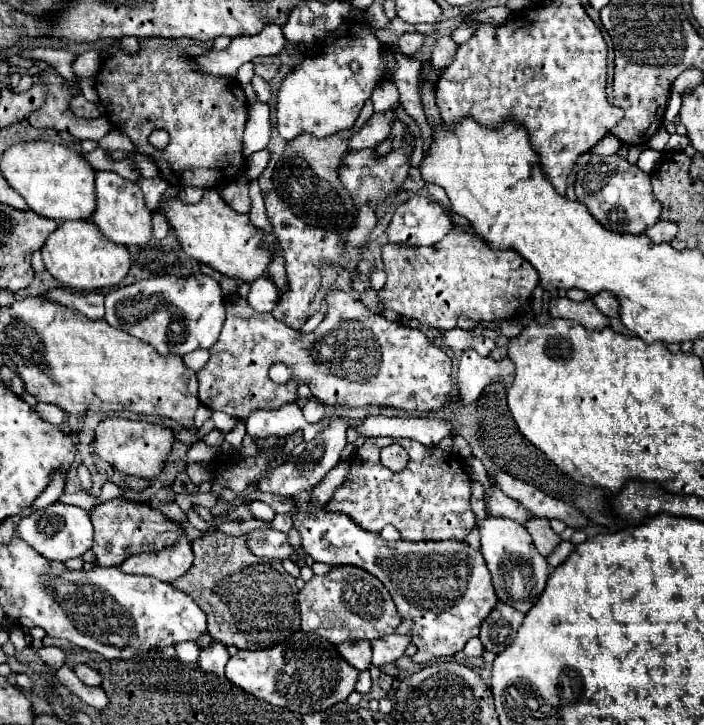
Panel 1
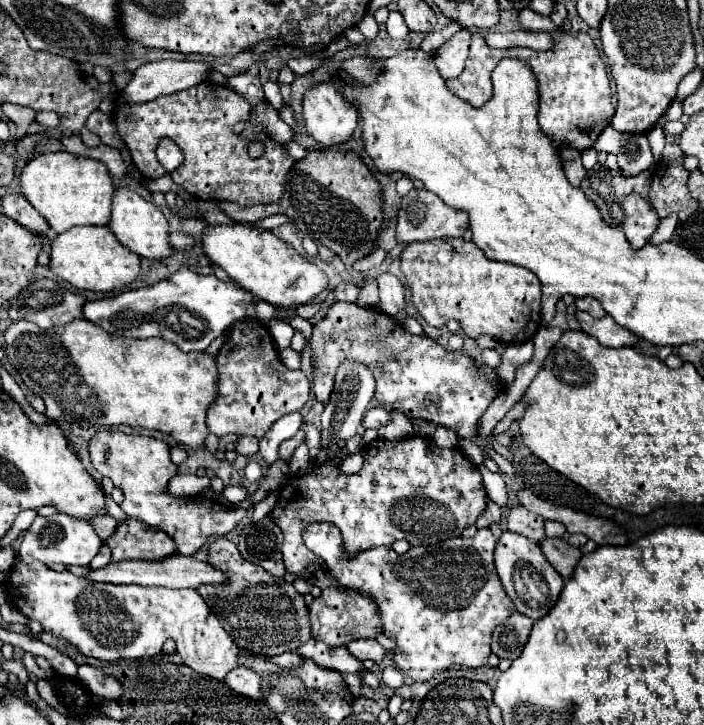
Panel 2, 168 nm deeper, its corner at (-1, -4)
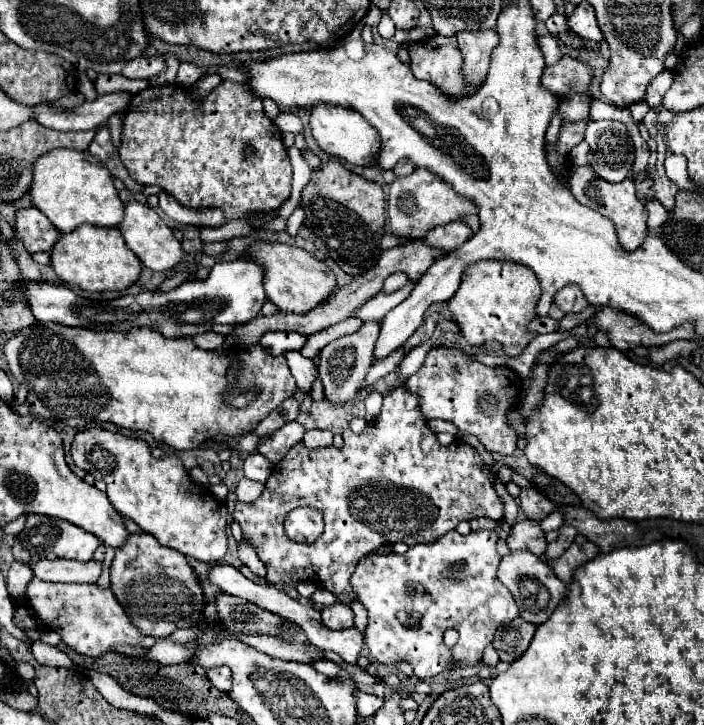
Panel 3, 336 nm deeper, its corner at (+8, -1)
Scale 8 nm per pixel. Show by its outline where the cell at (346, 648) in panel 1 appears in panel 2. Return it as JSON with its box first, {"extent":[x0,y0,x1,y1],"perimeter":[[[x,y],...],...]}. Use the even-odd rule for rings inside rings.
{"extent":[297,638,363,674],"perimeter":[[[311,638],[303,646],[299,646],[297,652],[301,656],[305,656],[305,658],[315,660],[323,668],[339,670],[343,674],[361,674],[363,672],[363,662],[361,660],[355,660],[355,656],[351,656],[345,646],[329,648],[327,644]]]}

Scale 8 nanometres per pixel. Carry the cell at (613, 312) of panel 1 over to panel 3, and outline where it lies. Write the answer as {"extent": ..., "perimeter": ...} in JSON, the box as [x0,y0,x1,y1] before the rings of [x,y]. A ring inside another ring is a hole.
{"extent":[554,285,588,313],"perimeter":[[[566,285],[554,295],[554,303],[564,311],[564,313],[582,313],[588,307],[588,301],[582,295],[582,289],[578,285]]]}

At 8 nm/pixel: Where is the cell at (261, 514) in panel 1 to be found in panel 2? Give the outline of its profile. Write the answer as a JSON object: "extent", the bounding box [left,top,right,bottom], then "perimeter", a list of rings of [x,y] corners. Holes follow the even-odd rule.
{"extent":[89,430,247,556],"perimeter":[[[111,430],[97,432],[89,442],[89,454],[95,470],[101,476],[113,480],[117,488],[123,490],[125,500],[121,508],[127,516],[143,520],[151,528],[167,532],[175,544],[179,554],[191,556],[201,550],[209,536],[223,536],[231,532],[247,514],[245,508],[225,508],[219,500],[203,498],[171,498],[165,494],[165,486],[169,478],[177,474],[177,466],[169,458],[169,444],[157,438],[137,436],[137,434],[121,434]]]}

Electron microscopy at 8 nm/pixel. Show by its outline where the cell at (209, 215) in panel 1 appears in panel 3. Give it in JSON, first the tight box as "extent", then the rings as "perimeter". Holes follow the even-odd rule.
{"extent":[250,243,336,313],"perimeter":[[[256,243],[250,251],[250,259],[260,263],[266,269],[264,277],[264,289],[268,299],[284,313],[306,313],[314,307],[320,307],[326,303],[326,299],[332,297],[336,291],[336,275],[334,271],[320,259],[316,259],[312,253],[282,245],[282,243]]]}

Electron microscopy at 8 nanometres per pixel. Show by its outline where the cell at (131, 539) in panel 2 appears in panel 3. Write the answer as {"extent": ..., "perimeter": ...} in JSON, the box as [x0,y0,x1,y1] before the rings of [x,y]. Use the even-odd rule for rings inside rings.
{"extent":[110,533,206,639],"perimeter":[[[148,533],[130,535],[126,545],[116,549],[110,579],[114,597],[142,635],[152,635],[156,639],[168,637],[176,629],[192,627],[204,619],[206,599],[194,569],[182,553],[160,545]]]}

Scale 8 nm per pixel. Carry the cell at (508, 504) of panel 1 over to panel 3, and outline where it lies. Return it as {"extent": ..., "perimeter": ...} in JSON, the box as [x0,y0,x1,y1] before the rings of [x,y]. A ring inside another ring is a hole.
{"extent":[506,519,548,555],"perimeter":[[[530,519],[516,521],[506,543],[508,543],[510,551],[530,551],[534,555],[542,555],[548,545],[544,531],[540,529],[540,523],[530,521]]]}

